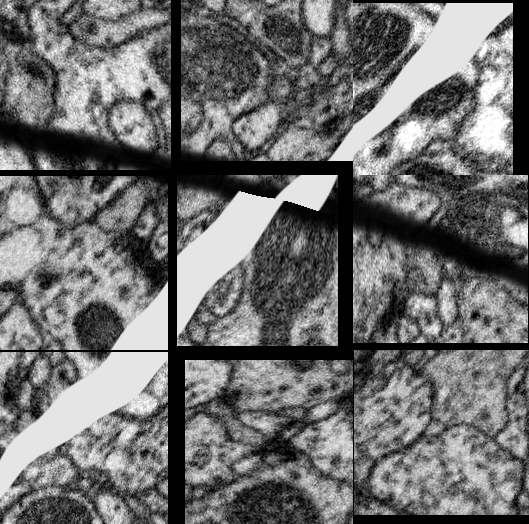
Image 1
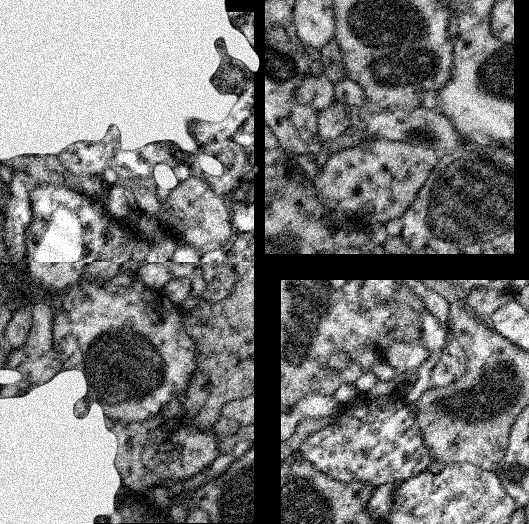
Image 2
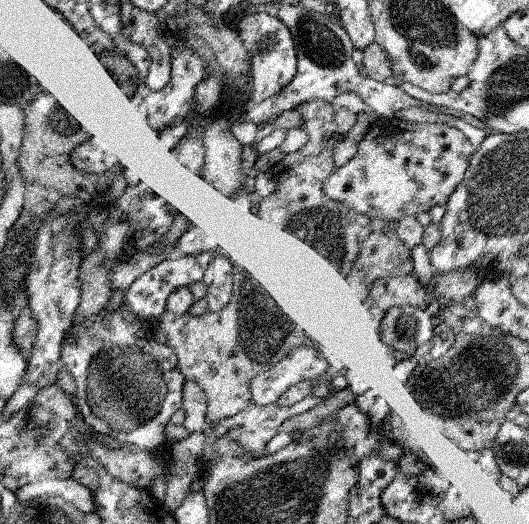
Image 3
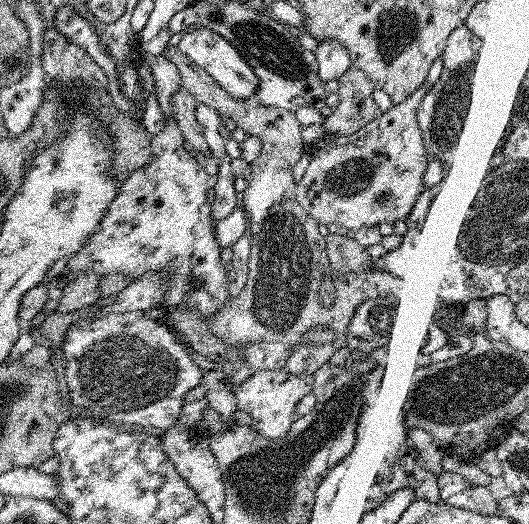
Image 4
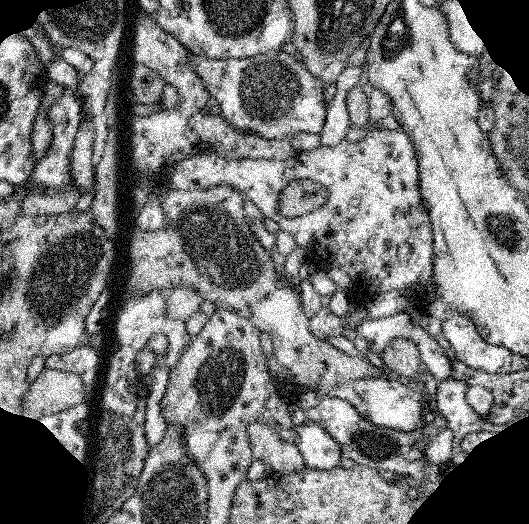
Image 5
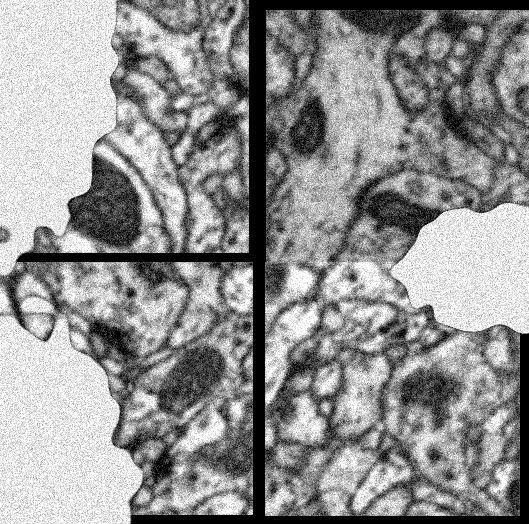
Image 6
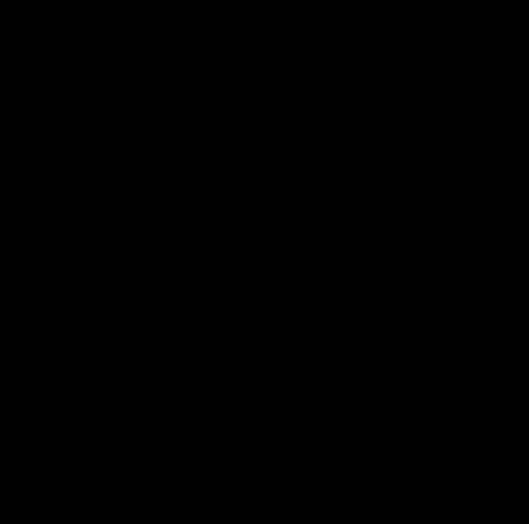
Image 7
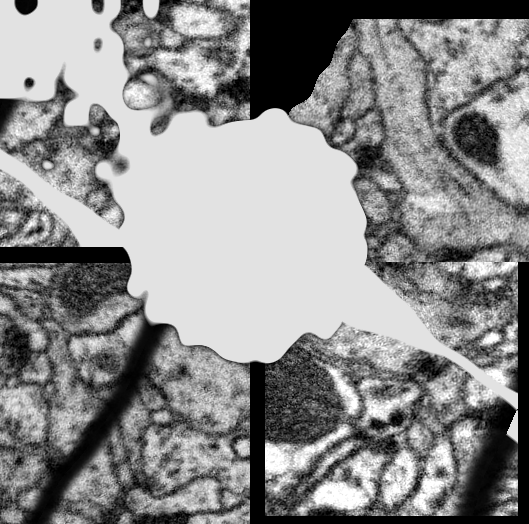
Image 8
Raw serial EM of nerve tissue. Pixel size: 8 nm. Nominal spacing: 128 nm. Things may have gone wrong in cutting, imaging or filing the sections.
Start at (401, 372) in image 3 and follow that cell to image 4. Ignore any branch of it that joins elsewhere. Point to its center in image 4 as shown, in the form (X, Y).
(393, 469)

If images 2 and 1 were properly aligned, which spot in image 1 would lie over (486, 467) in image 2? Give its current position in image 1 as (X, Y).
(484, 432)

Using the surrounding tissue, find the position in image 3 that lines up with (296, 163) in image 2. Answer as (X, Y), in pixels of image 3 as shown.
(334, 149)

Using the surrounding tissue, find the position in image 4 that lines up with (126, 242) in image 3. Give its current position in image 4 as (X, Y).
(142, 227)

